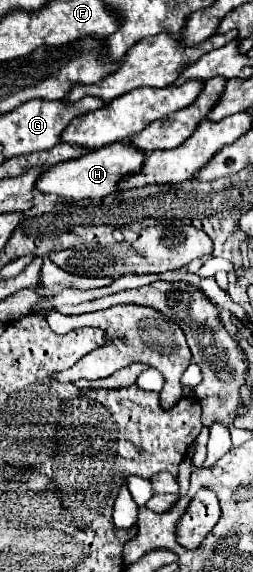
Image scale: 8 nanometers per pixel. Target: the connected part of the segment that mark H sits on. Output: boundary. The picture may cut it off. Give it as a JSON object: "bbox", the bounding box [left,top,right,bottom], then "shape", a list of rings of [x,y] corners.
{"bbox":[36,141,146,201],"shape":[[[130,141],[126,143],[110,143],[110,147],[100,147],[98,151],[90,151],[80,159],[72,159],[66,163],[58,163],[42,173],[42,177],[36,183],[36,189],[42,193],[58,195],[66,201],[80,201],[80,199],[102,199],[118,189],[118,183],[142,171],[146,153],[138,147],[132,147]]]}

